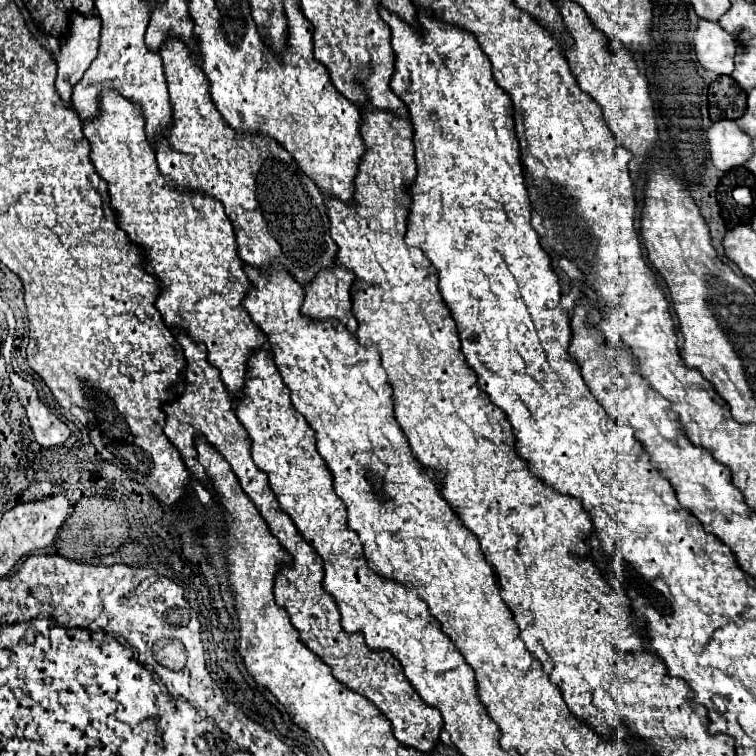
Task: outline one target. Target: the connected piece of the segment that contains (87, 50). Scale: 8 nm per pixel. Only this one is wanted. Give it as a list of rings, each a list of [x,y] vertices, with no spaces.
[[[70,12],[70,24],[66,28],[66,34],[60,38],[60,54],[56,56],[56,90],[68,108],[72,108],[70,94],[74,84],[80,82],[90,62],[98,54],[100,30],[102,22],[96,14],[84,16],[80,12]]]

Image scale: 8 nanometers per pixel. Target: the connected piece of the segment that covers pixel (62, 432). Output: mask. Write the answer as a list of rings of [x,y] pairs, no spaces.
[[[20,388],[18,396],[20,404],[26,408],[32,434],[40,446],[60,446],[70,438],[70,428],[60,418],[56,418],[40,398],[34,398],[36,394],[32,394],[32,388]]]

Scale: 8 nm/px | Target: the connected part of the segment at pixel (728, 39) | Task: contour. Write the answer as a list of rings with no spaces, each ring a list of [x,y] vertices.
[[[708,20],[698,22],[698,30],[694,32],[694,50],[702,68],[720,76],[732,74],[736,40],[718,24]]]

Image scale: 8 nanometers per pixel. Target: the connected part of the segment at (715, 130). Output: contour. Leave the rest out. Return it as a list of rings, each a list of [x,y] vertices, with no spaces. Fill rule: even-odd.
[[[720,120],[710,126],[708,150],[710,162],[722,172],[742,166],[754,152],[750,136],[744,134],[734,120]]]

